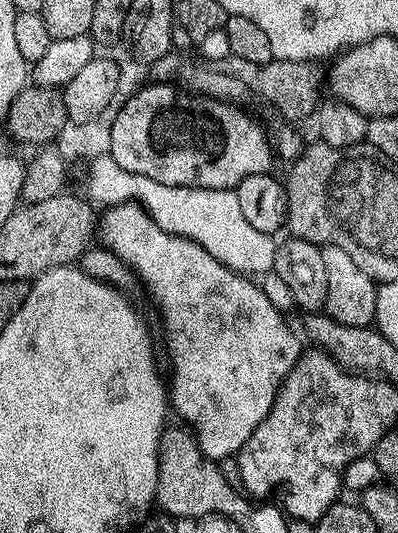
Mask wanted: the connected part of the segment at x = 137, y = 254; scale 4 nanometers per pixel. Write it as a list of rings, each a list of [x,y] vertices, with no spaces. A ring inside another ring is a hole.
[[[135,201],[109,206],[99,216],[98,239],[104,248],[112,251],[127,267],[132,269],[137,280],[142,284],[142,287],[148,290],[149,297],[156,302],[156,307],[160,310],[160,319],[164,322],[164,339],[168,342],[168,355],[172,358],[172,379],[170,375],[171,410],[175,414],[177,411],[185,419],[183,422],[196,436],[196,443],[202,449],[205,457],[213,461],[228,458],[228,460],[231,460],[242,449],[242,445],[246,445],[246,441],[250,441],[250,433],[254,433],[254,429],[258,429],[258,425],[262,425],[266,413],[270,413],[270,409],[276,400],[276,394],[280,392],[280,387],[284,384],[285,377],[290,373],[290,369],[294,369],[294,365],[301,357],[301,336],[297,332],[297,336],[292,332],[291,325],[284,320],[287,319],[285,312],[274,309],[274,305],[270,305],[270,297],[266,297],[266,293],[260,288],[259,282],[253,281],[249,276],[241,275],[239,271],[232,271],[226,265],[222,265],[222,261],[212,257],[202,245],[198,245],[193,239],[187,239],[174,233],[166,233],[166,229],[158,226],[143,206]]]

